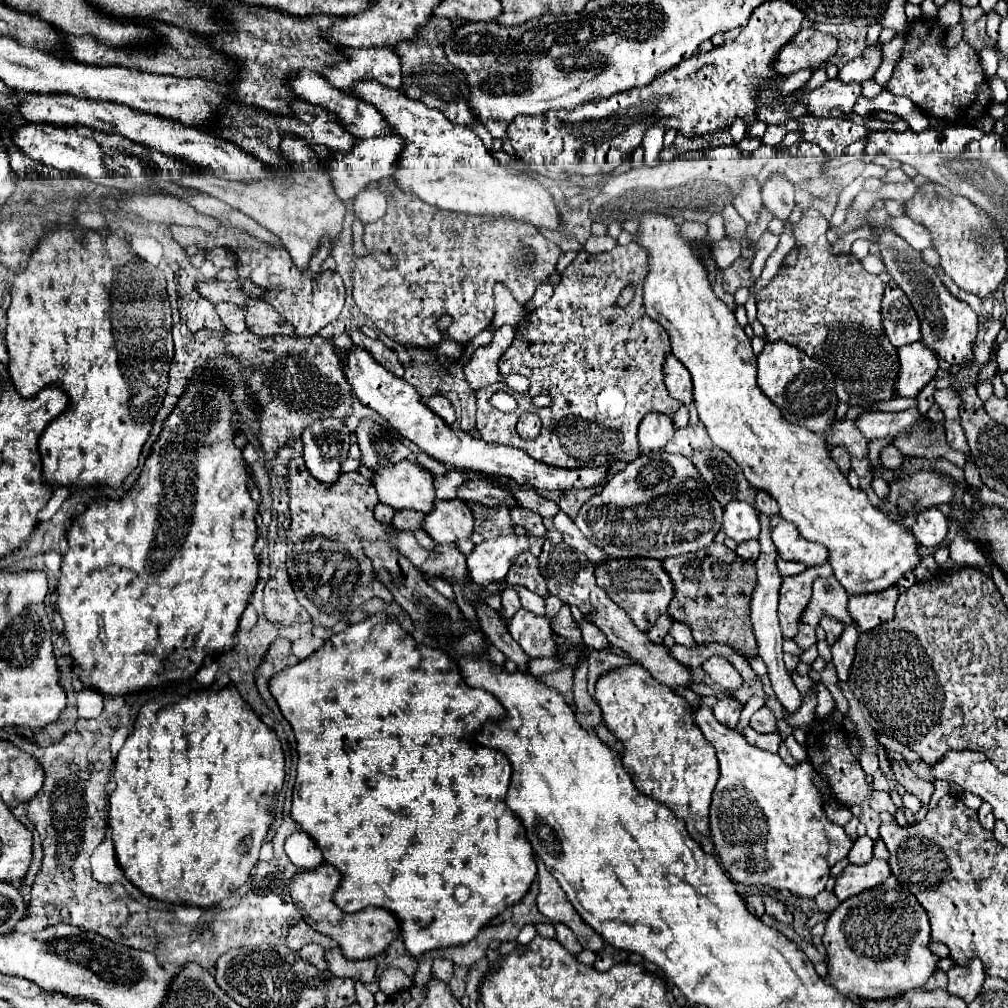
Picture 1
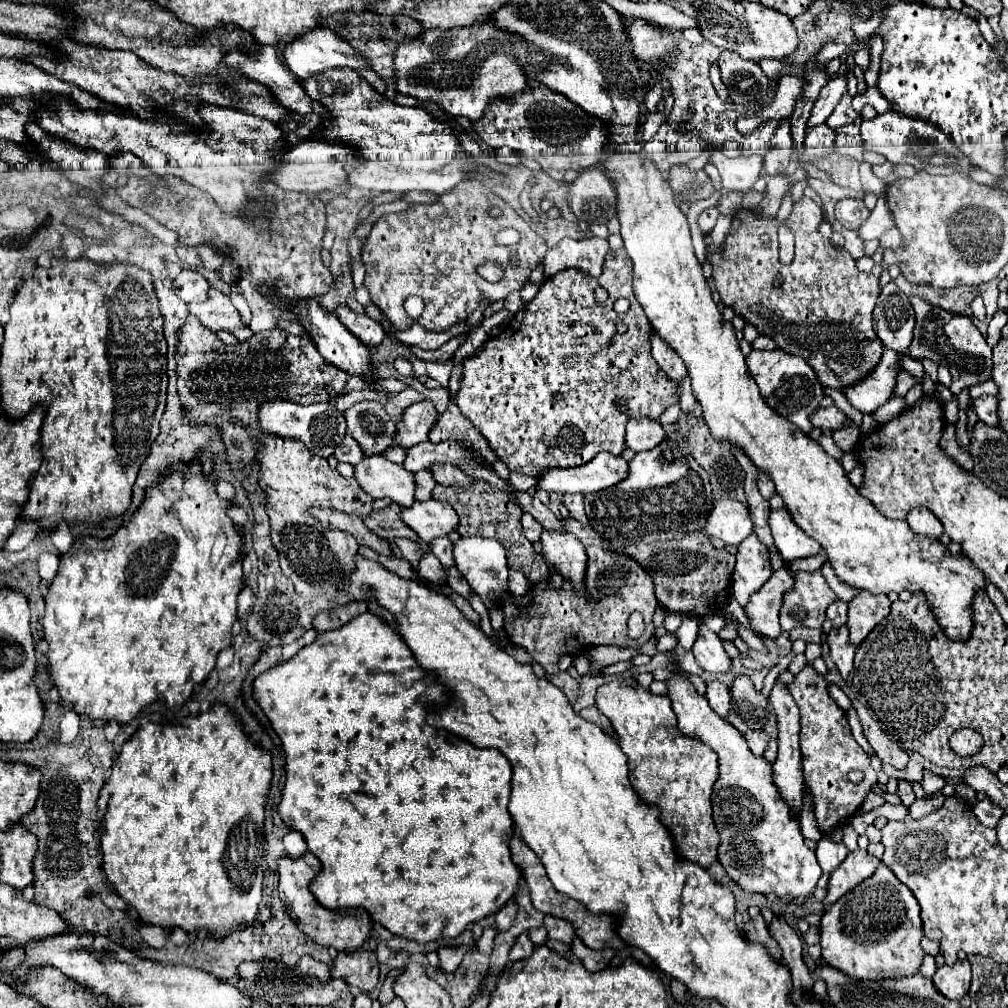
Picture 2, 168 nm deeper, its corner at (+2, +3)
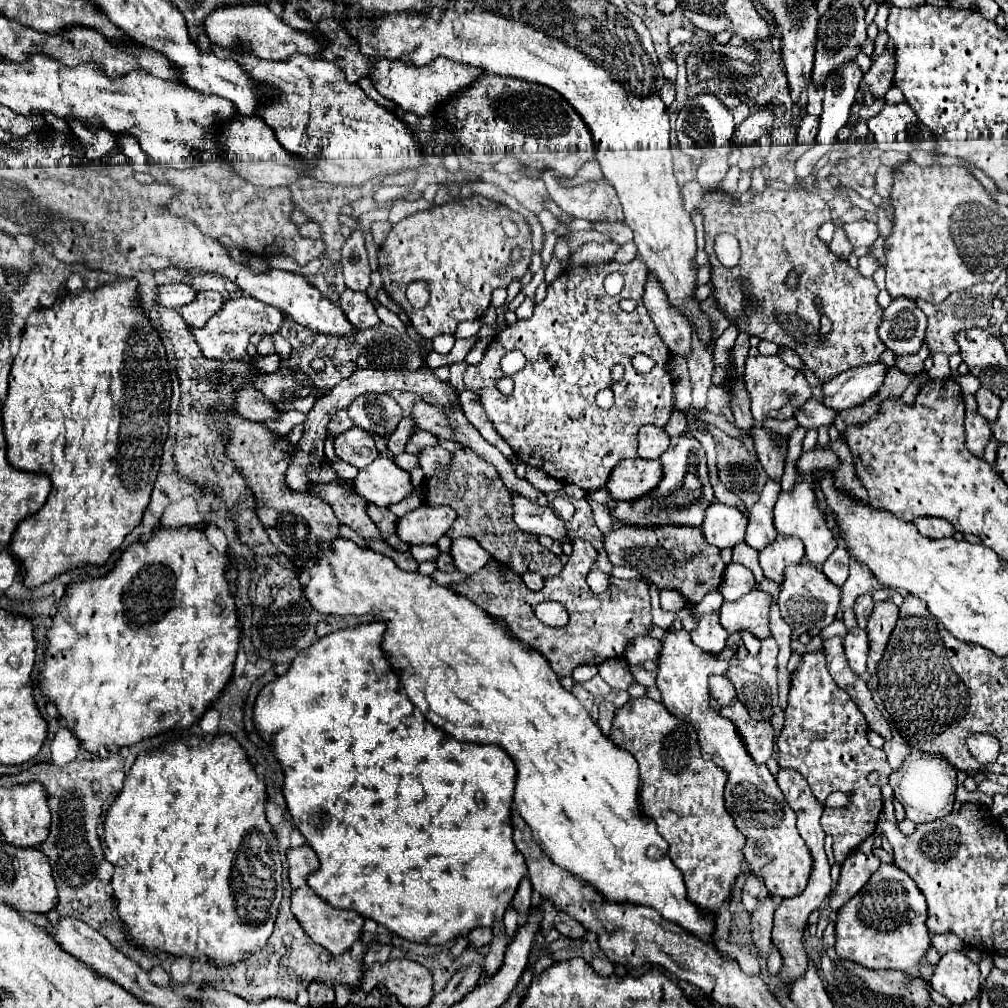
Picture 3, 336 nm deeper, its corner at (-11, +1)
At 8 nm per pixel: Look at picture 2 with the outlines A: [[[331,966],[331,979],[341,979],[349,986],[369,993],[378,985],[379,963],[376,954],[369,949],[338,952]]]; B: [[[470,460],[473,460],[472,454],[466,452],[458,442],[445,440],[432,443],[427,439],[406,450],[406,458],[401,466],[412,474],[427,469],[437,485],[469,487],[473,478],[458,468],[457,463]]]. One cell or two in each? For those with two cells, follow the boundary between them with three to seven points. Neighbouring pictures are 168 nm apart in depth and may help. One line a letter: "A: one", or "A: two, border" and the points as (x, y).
A: one
B: two, border (456, 465), (449, 462), (434, 462), (426, 468)

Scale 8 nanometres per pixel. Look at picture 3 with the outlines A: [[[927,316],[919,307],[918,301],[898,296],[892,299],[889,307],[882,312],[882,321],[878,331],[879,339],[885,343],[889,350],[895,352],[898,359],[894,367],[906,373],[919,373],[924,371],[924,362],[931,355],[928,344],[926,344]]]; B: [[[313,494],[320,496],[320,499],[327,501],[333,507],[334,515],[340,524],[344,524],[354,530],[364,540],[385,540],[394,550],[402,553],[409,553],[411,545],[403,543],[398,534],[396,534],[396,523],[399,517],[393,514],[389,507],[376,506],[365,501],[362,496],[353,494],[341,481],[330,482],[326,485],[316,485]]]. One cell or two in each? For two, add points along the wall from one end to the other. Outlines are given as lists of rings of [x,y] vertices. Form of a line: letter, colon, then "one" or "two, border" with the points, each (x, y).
A: two, border (924, 340), (916, 352), (898, 357)
B: two, border (368, 503), (366, 505), (366, 513), (384, 539)

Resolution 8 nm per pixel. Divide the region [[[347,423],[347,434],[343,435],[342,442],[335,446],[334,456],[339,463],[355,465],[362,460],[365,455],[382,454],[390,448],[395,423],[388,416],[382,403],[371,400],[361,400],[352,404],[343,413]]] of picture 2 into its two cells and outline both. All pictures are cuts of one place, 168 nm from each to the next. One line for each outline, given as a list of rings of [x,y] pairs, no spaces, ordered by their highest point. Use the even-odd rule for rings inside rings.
[[[361,400],[343,413],[350,434],[364,451],[364,455],[382,454],[390,448],[395,423],[388,416],[382,403]]]
[[[350,434],[343,435],[342,442],[335,446],[333,455],[339,463],[348,463],[350,465],[358,464],[362,457],[365,457],[360,444]]]

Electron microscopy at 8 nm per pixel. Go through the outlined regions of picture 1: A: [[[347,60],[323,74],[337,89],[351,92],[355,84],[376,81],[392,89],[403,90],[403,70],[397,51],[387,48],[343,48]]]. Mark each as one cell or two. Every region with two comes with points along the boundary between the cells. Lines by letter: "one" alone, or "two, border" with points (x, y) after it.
A: one

